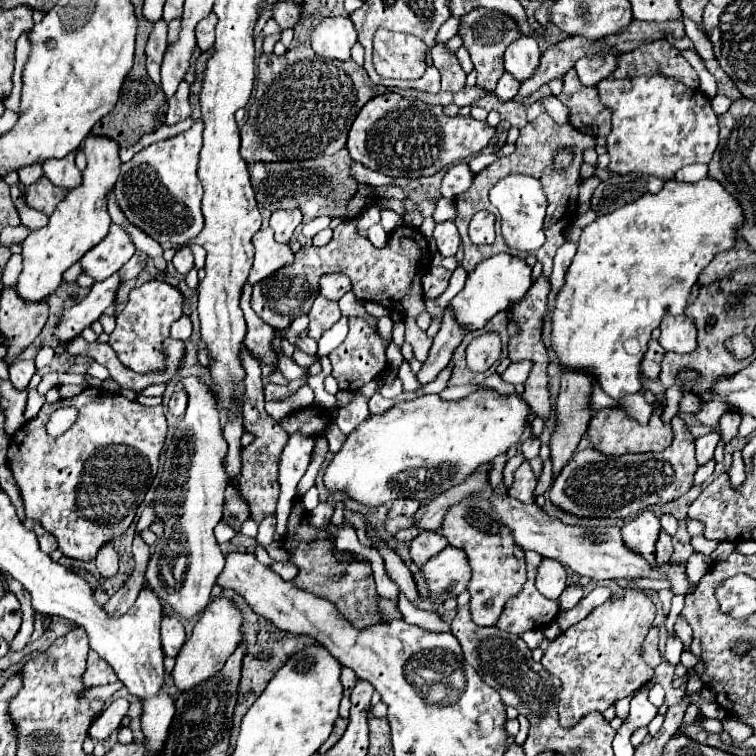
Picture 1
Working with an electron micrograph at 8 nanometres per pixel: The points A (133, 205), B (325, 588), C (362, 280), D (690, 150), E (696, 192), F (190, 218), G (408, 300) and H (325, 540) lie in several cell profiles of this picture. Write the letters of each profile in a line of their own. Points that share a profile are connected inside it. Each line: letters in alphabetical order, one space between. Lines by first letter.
A F
B H
C G
D
E

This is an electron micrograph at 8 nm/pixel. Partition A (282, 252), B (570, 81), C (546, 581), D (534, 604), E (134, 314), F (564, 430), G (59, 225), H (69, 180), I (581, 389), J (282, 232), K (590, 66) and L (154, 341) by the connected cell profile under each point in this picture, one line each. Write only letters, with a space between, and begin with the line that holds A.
A
B
C
D
E L
F I
G
H
J
K

